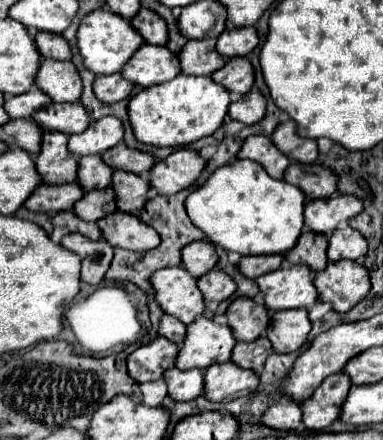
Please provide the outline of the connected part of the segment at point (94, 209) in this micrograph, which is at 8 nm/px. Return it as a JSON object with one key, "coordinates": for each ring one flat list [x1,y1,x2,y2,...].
{"coordinates":[[103,188,103,190,91,190,73,206,75,214,79,214,83,220,97,222,99,218,111,214,117,210,117,194,115,190]]}

